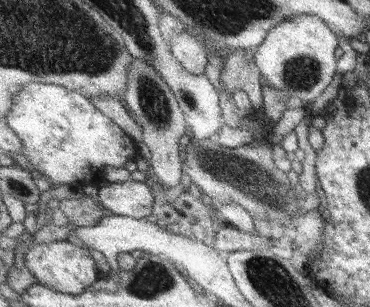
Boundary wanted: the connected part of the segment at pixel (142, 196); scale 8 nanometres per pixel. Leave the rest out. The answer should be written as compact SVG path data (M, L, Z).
M150 180L110 183L98 190L98 202L120 216L147 218L153 214L156 202Z

